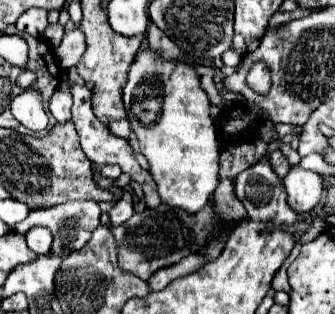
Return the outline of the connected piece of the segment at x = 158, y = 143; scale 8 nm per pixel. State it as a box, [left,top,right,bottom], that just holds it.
[125,45,221,215]

